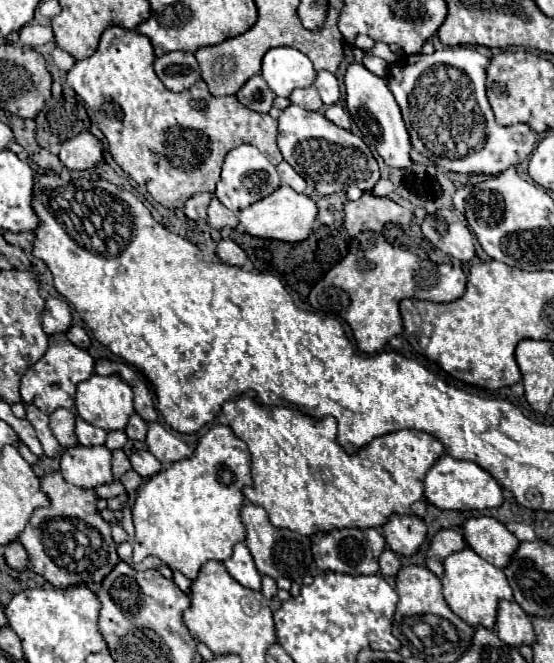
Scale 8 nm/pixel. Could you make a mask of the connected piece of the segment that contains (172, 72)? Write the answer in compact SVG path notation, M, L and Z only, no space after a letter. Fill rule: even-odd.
M171 51L153 63L157 77L163 81L163 85L169 91L185 91L189 89L201 75L199 65L193 53L183 51Z

